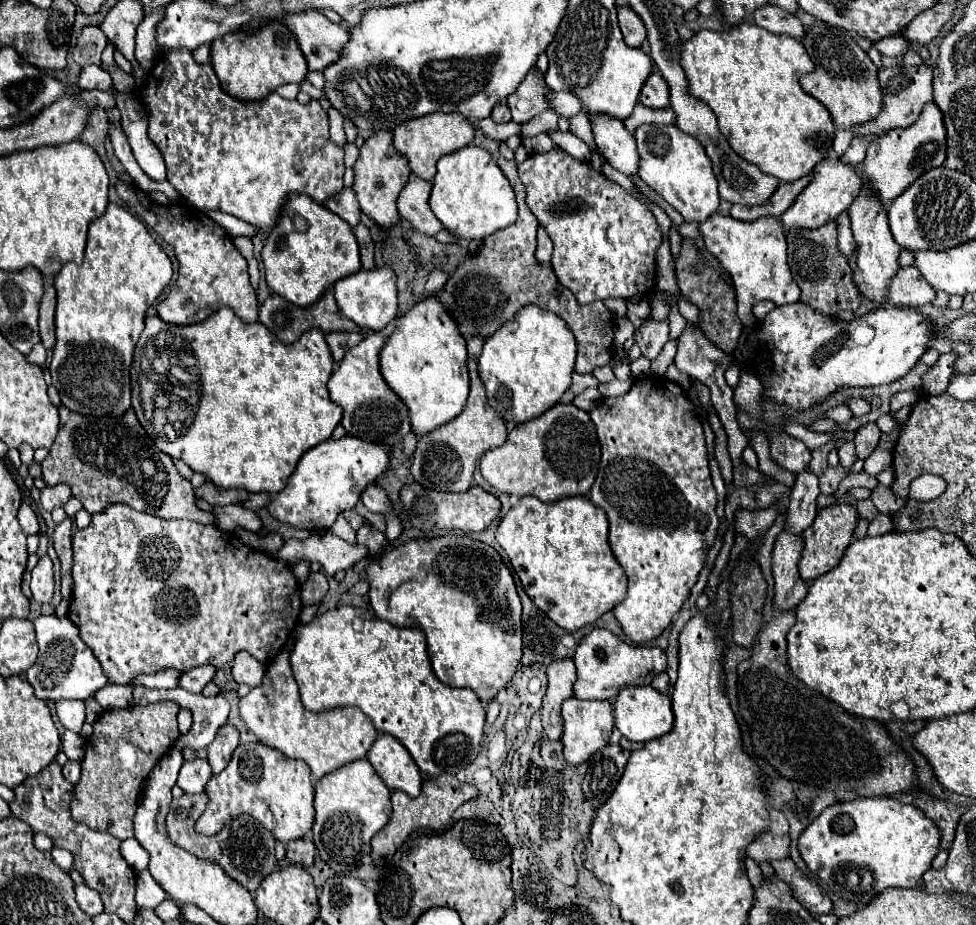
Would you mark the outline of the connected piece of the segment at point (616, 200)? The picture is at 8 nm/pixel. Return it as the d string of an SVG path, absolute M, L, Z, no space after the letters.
M561 147L547 153L531 153L519 165L519 179L527 189L527 205L545 227L553 241L551 267L563 287L567 287L581 305L603 301L609 297L631 299L635 295L649 295L655 291L657 249L661 247L661 231L649 207L641 205L629 191L615 181L609 181L591 167L589 161L571 157Z

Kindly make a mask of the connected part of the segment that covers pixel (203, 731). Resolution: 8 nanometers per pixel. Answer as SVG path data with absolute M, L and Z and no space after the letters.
M133 687L133 697L135 703L149 703L151 699L157 701L177 701L181 707L191 709L193 713L193 727L189 729L189 733L181 735L175 745L185 751L185 749L205 749L219 727L223 727L227 723L227 715L229 709L223 707L223 695L215 695L215 697L203 697L203 695L193 695L193 693L185 693L183 689L143 689L143 687Z

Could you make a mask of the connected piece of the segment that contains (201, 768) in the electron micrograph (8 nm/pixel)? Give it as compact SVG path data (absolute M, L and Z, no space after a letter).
M185 761L181 771L179 771L179 779L177 785L185 791L185 795L199 795L205 791L205 783L211 777L211 769L207 761Z

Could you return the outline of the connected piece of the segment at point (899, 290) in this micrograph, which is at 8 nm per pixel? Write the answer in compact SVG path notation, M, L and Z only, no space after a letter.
M915 265L907 269L899 269L893 285L889 289L889 299L895 307L921 307L935 301L937 291L925 277L921 277Z

